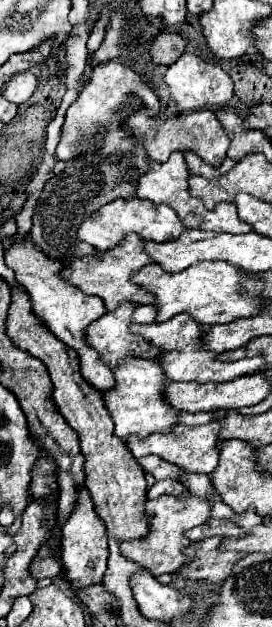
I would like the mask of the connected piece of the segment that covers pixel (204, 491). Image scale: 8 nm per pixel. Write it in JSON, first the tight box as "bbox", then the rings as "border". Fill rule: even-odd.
{"bbox":[181,472,217,496],"border":[[[187,472],[181,482],[189,488],[189,492],[195,492],[195,496],[207,496],[211,492],[217,492],[211,484],[211,478],[209,476],[203,476],[203,474],[191,474]]]}

